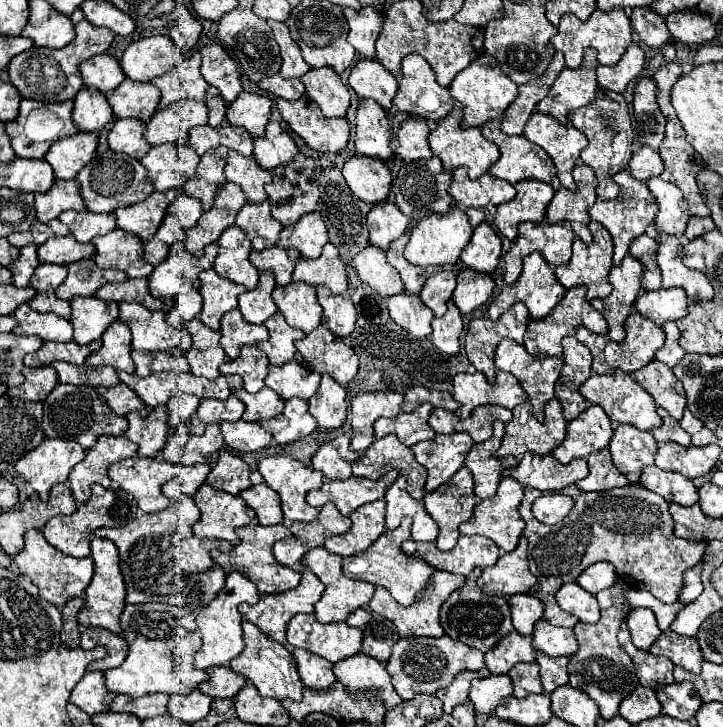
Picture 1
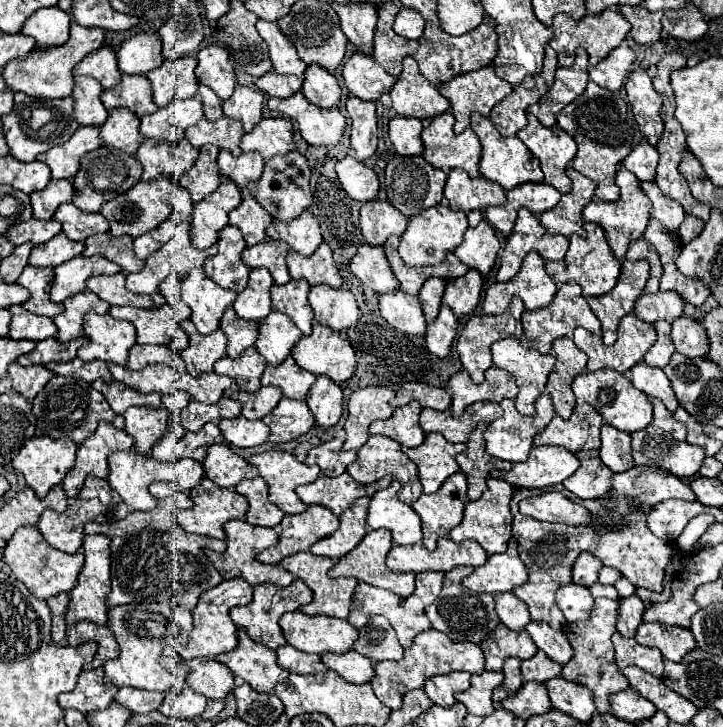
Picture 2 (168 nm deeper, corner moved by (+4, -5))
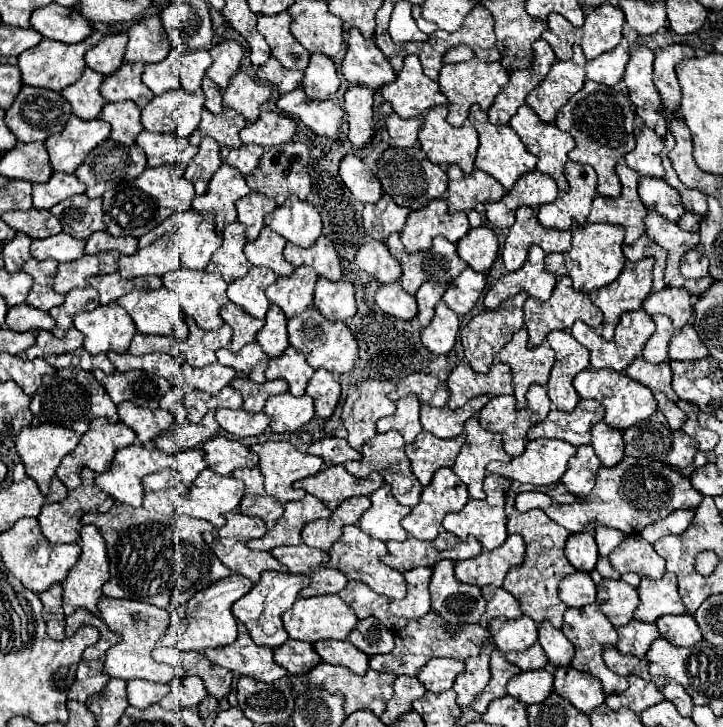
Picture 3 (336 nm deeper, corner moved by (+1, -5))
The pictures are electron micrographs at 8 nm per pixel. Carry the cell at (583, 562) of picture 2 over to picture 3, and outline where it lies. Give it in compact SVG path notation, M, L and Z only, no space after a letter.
M593 523L587 525L587 531L571 533L565 543L565 557L577 571L583 571L583 573L589 573L591 569L595 569L595 563L599 557L597 543L593 537L595 531L591 531L591 525Z

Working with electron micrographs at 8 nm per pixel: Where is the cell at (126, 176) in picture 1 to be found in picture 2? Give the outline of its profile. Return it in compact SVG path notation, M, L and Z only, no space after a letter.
M102 145L100 149L88 153L80 161L80 169L72 181L74 185L74 199L72 203L80 207L86 213L100 213L102 205L110 201L110 197L118 197L118 193L124 193L132 185L136 185L142 177L142 165L136 161L134 155L126 155L118 149Z

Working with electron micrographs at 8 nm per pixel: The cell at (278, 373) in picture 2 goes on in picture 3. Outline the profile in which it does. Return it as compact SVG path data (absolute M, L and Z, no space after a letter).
M287 347L281 357L273 357L267 367L267 379L285 379L289 383L289 393L291 395L303 395L307 381L313 375L313 369L307 365L305 357L301 357L299 349Z

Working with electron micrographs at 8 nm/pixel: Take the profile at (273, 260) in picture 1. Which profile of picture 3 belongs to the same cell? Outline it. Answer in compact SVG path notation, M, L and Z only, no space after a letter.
M263 227L259 237L245 245L245 257L249 259L251 265L267 267L279 277L289 277L295 271L295 267L289 265L283 257L285 243L287 241L279 233L271 231L269 227Z

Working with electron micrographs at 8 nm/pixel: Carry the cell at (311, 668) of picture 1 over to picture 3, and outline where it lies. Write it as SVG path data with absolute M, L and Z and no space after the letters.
M289 639L275 649L275 663L285 667L291 675L309 673L319 661L321 657L313 649L313 645L307 641Z

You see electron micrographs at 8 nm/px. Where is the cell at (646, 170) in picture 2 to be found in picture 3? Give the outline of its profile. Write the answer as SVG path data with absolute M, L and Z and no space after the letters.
M641 127L635 149L625 155L625 165L635 169L639 175L661 179L663 177L663 165L659 157L661 149L663 149L663 137L659 137L649 127Z

